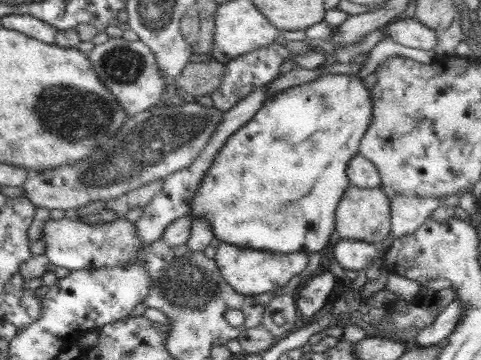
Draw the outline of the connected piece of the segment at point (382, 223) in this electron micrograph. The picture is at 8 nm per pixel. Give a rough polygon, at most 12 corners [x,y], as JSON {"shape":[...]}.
{"shape":[[351,185],[336,207],[341,239],[380,245],[390,235],[390,200]]}

